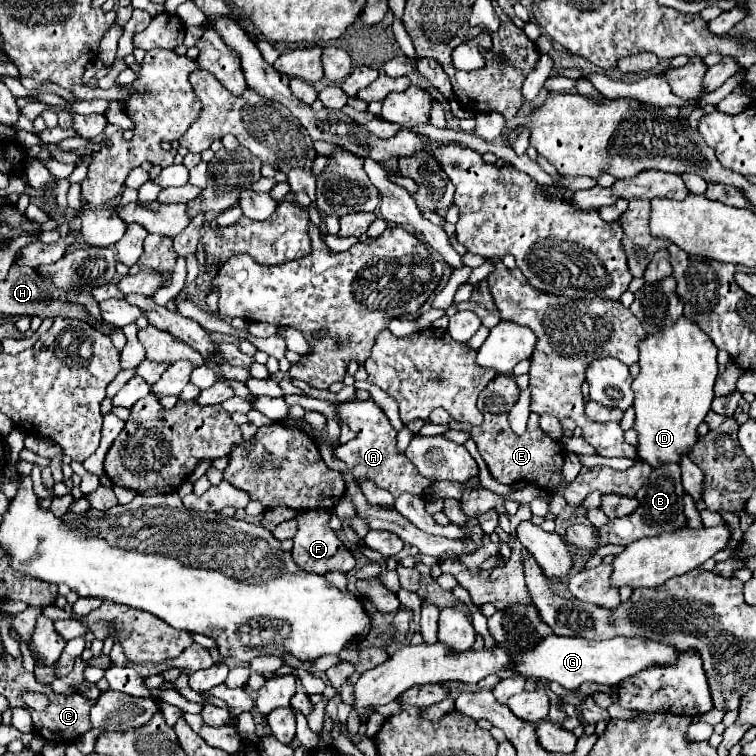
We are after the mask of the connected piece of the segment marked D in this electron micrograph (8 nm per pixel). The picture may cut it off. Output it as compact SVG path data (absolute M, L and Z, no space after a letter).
M679 318L673 328L647 336L639 344L639 350L641 372L633 380L637 456L651 468L669 462L679 464L683 454L689 456L691 446L699 442L697 428L705 420L715 398L713 384L717 378L717 348L699 326Z

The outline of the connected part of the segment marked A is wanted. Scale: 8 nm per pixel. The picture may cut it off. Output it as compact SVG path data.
M351 400L351 402L341 402L337 404L337 418L339 422L347 424L351 430L357 430L357 438L349 442L349 446L337 446L333 452L339 460L343 460L347 464L347 470L357 478L371 478L371 482L375 482L377 486L389 490L395 498L403 492L411 492L411 494L423 494L423 486L429 486L431 480L423 478L417 468L409 462L407 456L399 454L395 448L395 436L397 432L393 430L389 418L385 416L385 412L373 402L373 400Z

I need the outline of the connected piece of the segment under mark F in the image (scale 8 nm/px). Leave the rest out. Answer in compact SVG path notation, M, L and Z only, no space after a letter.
M305 510L297 516L297 534L293 538L293 560L301 570L327 574L327 572L349 572L355 566L355 558L349 548L335 536L329 528L329 512L327 510Z

